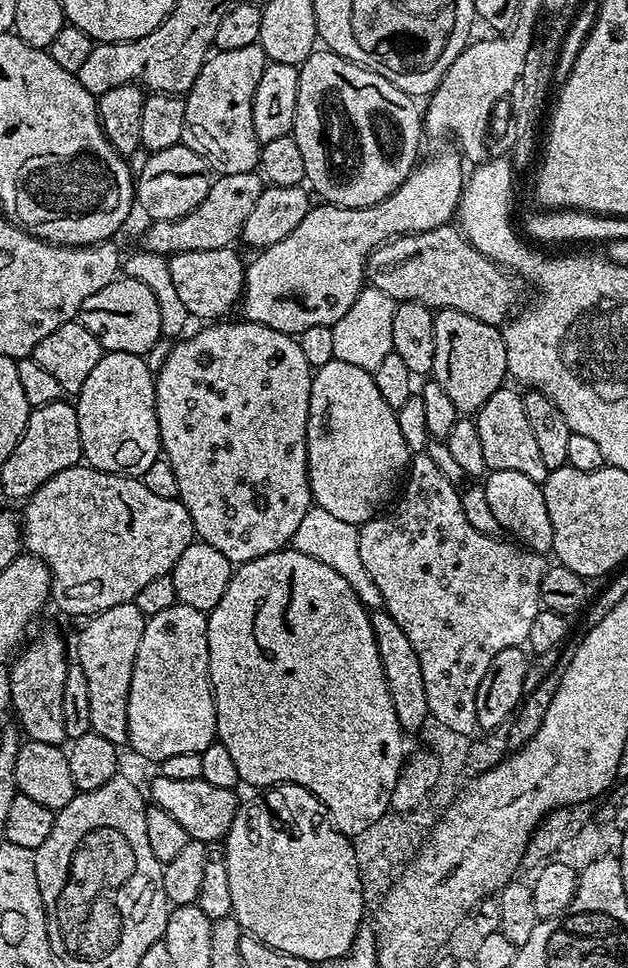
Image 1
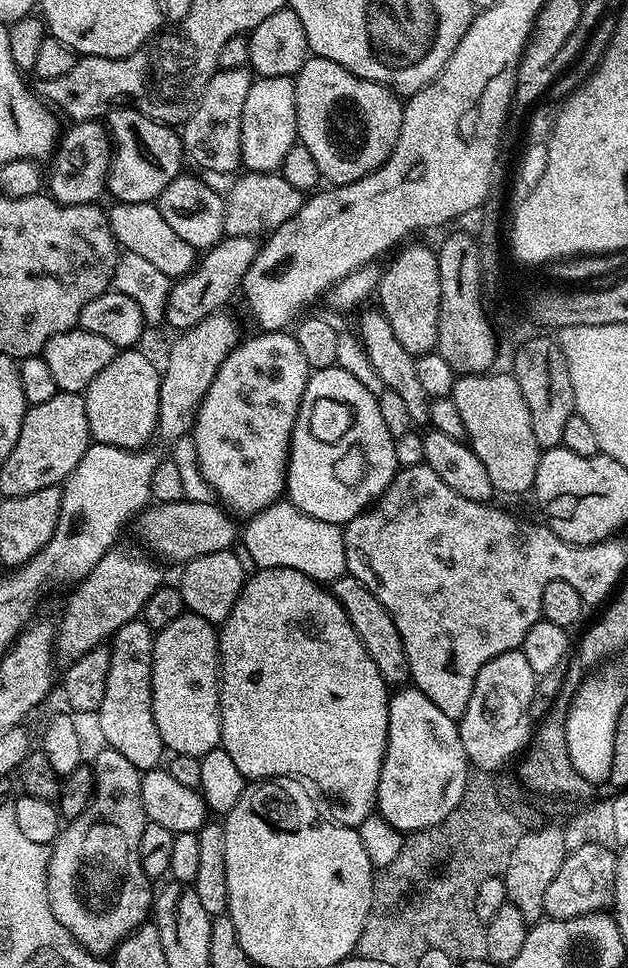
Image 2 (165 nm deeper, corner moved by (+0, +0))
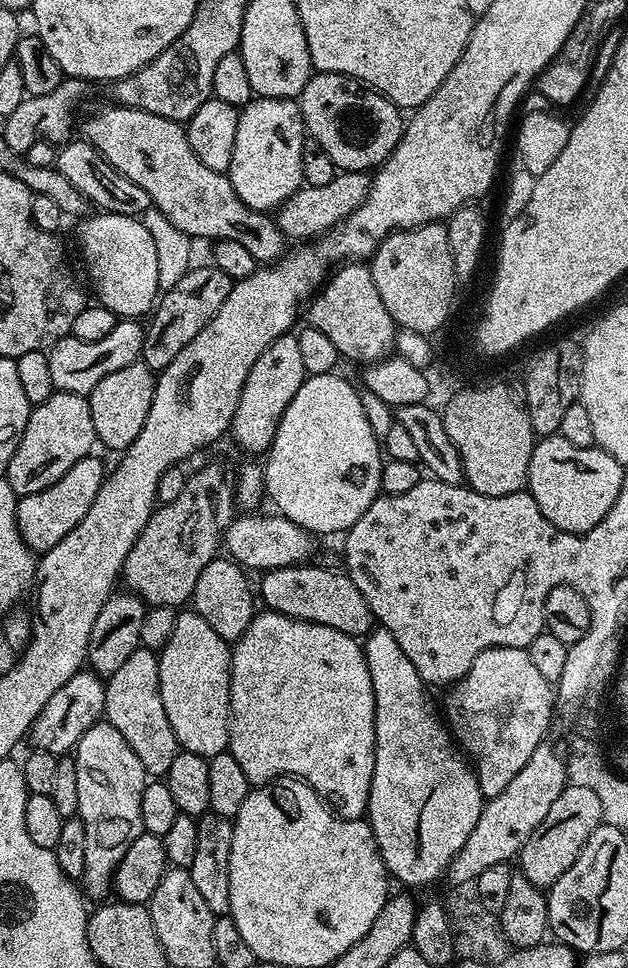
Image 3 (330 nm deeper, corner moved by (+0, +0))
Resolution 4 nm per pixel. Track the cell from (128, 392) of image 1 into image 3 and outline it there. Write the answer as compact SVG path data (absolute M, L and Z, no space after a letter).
M143 362L122 366L89 392L86 399L90 406L90 418L94 418L94 430L101 445L113 448L116 454L123 453L138 438L142 426L146 426L146 414L150 414L150 402L154 398L157 373Z

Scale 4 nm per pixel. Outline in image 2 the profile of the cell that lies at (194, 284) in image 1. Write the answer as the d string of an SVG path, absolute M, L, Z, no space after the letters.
M134 202L133 204L113 203L107 209L106 215L108 225L114 234L117 245L124 252L138 254L141 258L146 258L146 262L151 262L157 270L162 270L169 278L179 278L188 275L198 263L198 252L190 246L190 242L185 242L183 238L178 238L174 234L170 222L162 218L159 207L155 203Z

